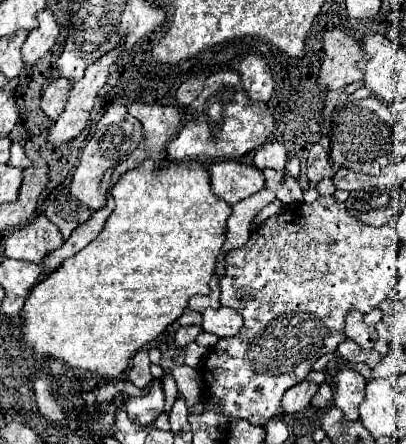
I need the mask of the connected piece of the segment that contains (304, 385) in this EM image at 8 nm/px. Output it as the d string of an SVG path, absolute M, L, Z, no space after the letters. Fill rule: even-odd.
M302 381L298 385L294 385L292 389L288 389L282 397L282 413L284 415L296 415L296 413L304 413L306 407L310 405L310 399L314 397L314 393L318 391L318 385Z

